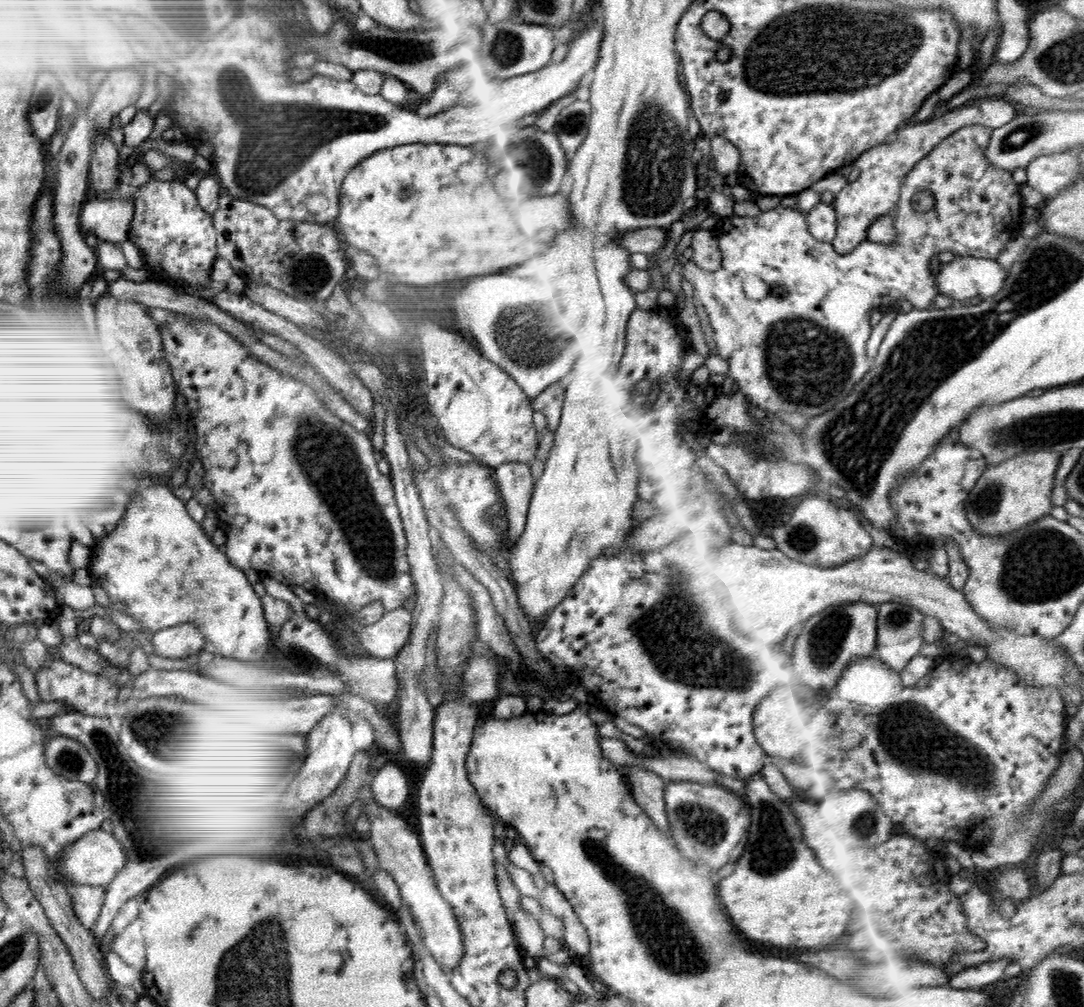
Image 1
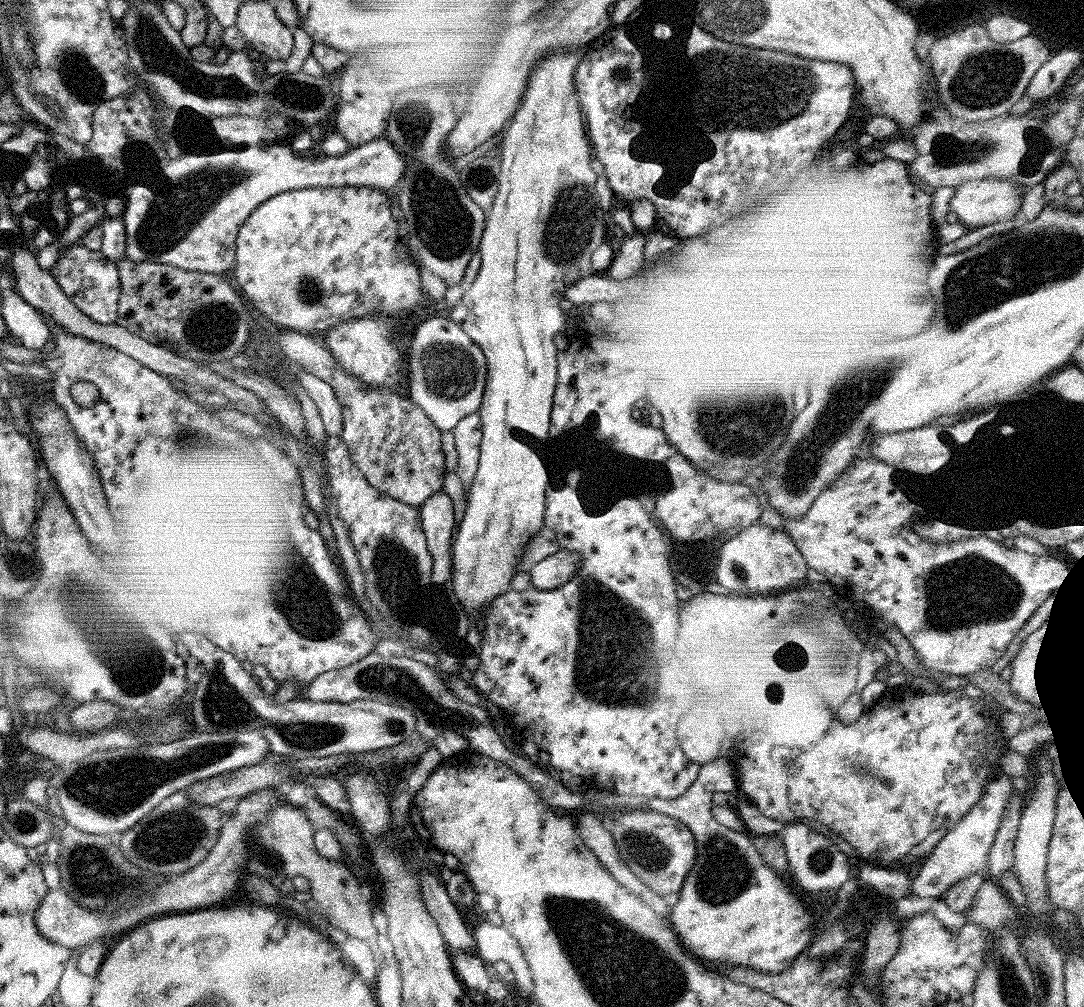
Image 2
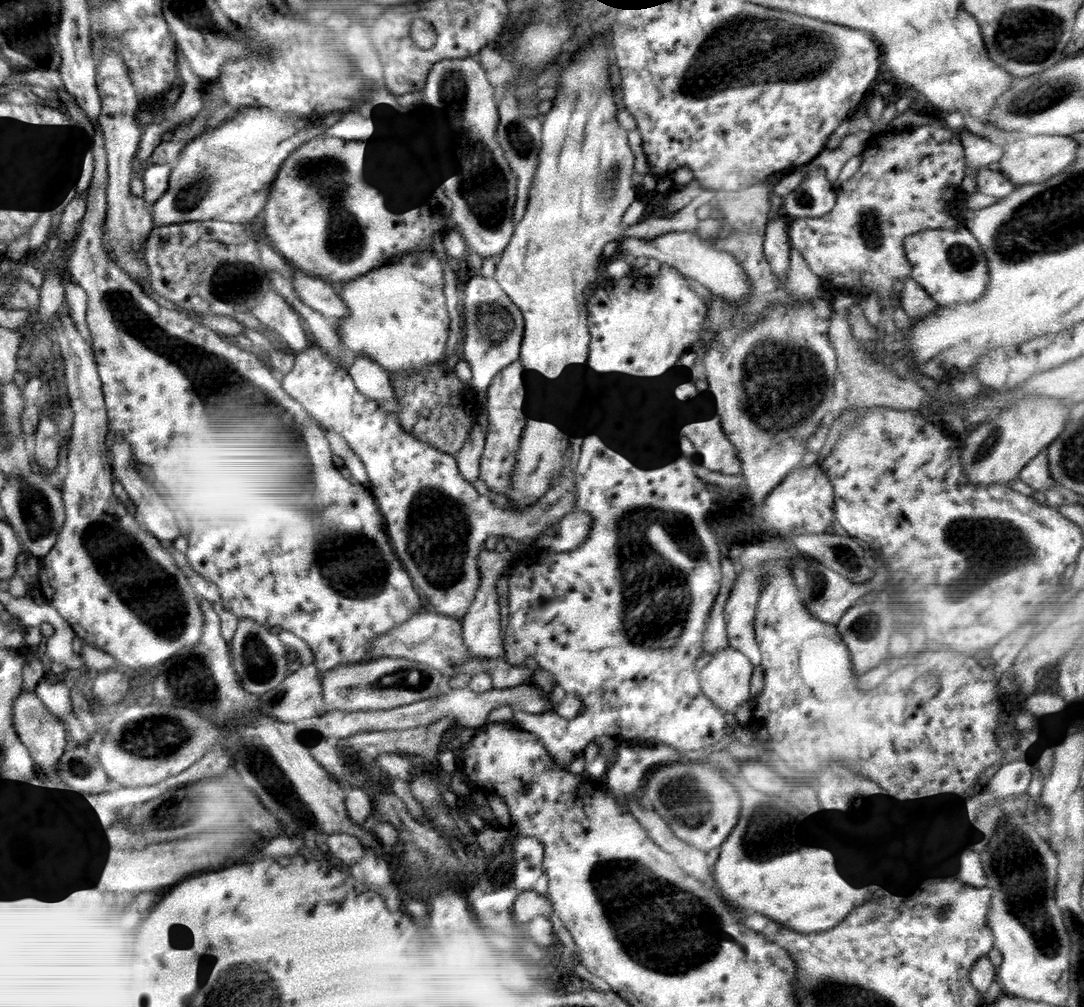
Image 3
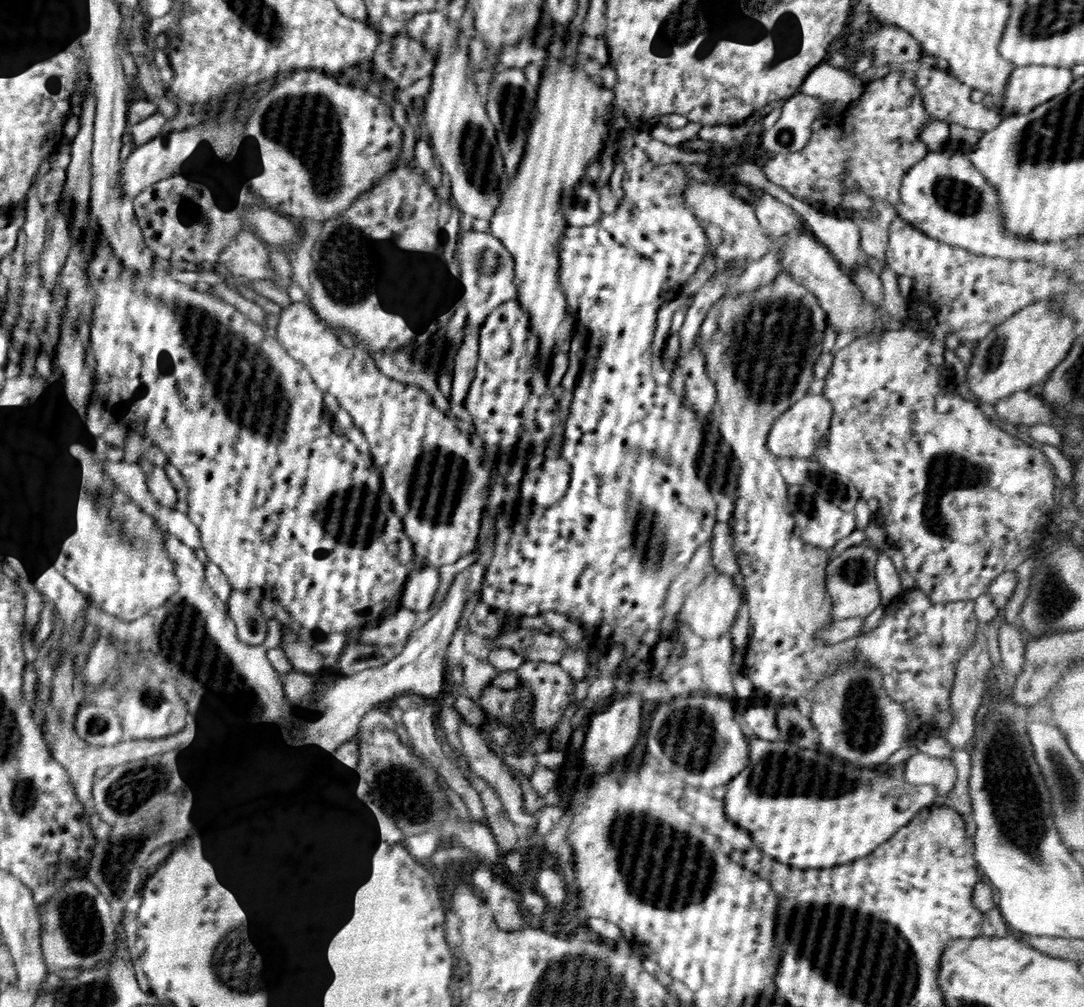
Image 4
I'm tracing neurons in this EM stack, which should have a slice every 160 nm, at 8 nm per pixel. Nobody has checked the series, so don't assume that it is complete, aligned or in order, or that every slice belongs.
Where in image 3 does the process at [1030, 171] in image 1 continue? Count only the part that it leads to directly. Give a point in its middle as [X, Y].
[1032, 159]

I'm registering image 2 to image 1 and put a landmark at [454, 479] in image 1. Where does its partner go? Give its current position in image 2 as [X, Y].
[380, 525]

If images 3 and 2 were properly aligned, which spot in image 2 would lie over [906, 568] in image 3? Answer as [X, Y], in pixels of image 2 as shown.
[867, 609]

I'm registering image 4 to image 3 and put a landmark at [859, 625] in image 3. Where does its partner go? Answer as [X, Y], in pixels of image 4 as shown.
[857, 563]

